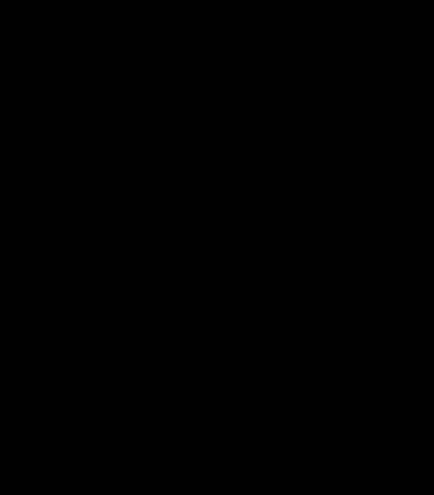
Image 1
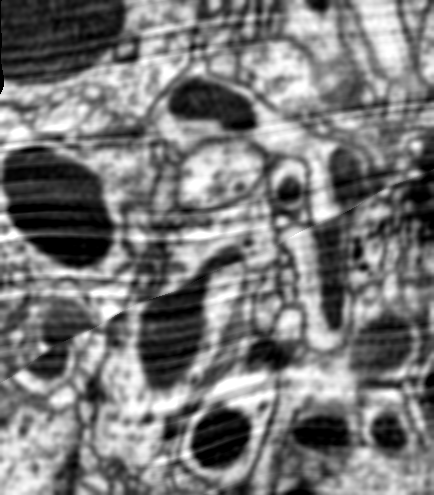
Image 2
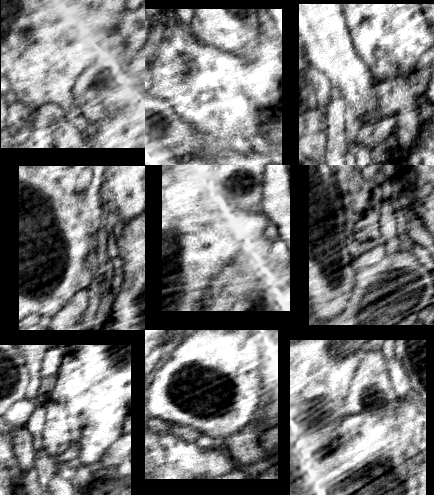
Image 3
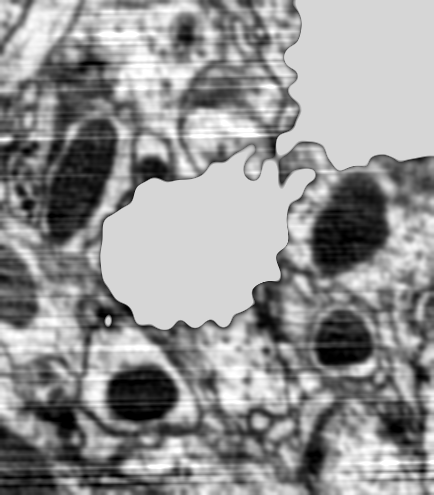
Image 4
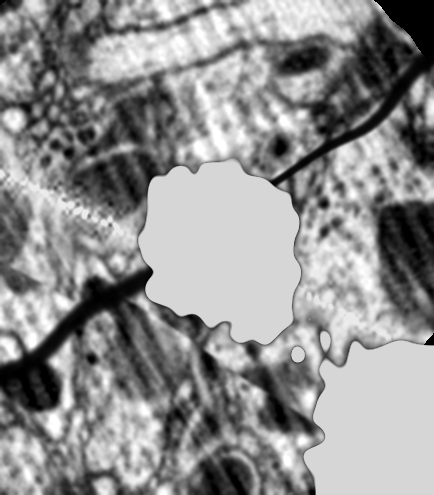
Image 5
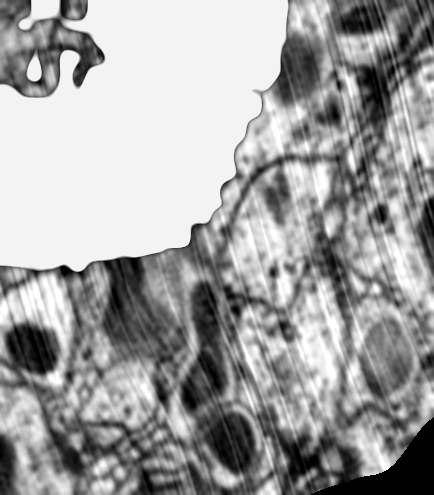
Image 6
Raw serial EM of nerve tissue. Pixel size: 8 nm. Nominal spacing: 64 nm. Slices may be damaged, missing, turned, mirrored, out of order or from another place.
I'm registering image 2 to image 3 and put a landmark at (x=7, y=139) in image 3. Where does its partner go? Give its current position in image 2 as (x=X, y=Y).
(x=76, y=141)

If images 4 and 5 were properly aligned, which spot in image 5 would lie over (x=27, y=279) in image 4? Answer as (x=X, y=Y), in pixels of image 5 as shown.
(x=17, y=240)

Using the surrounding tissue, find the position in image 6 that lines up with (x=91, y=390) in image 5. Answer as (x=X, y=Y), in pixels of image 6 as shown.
(x=91, y=348)

